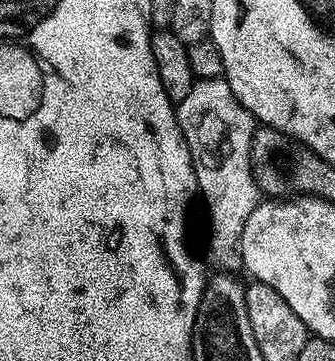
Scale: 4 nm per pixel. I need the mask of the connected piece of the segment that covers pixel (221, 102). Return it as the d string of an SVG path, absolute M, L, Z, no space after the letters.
M222 77L195 80L188 96L177 102L178 125L192 155L198 193L208 211L210 235L208 261L224 273L242 269L241 240L244 223L260 203L258 185L250 167L250 143L254 138L254 117L236 99L230 84Z

